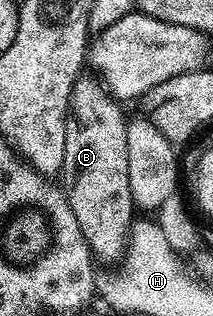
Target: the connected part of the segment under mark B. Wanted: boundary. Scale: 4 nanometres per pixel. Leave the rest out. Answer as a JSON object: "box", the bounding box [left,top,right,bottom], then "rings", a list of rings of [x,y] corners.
{"box":[60,74,136,261],"rings":[[[82,74],[78,77],[78,81],[72,86],[72,94],[70,95],[70,110],[66,114],[66,133],[64,134],[64,162],[62,163],[62,171],[60,173],[60,187],[66,194],[66,201],[72,210],[72,214],[76,214],[76,222],[80,222],[80,230],[84,234],[84,238],[88,242],[91,253],[95,257],[104,260],[119,261],[126,249],[126,242],[130,233],[130,225],[136,216],[134,199],[132,198],[132,186],[128,186],[128,134],[126,133],[126,125],[128,116],[122,113],[123,105],[119,103],[115,97],[111,96],[106,85],[101,79],[94,74]]]}

